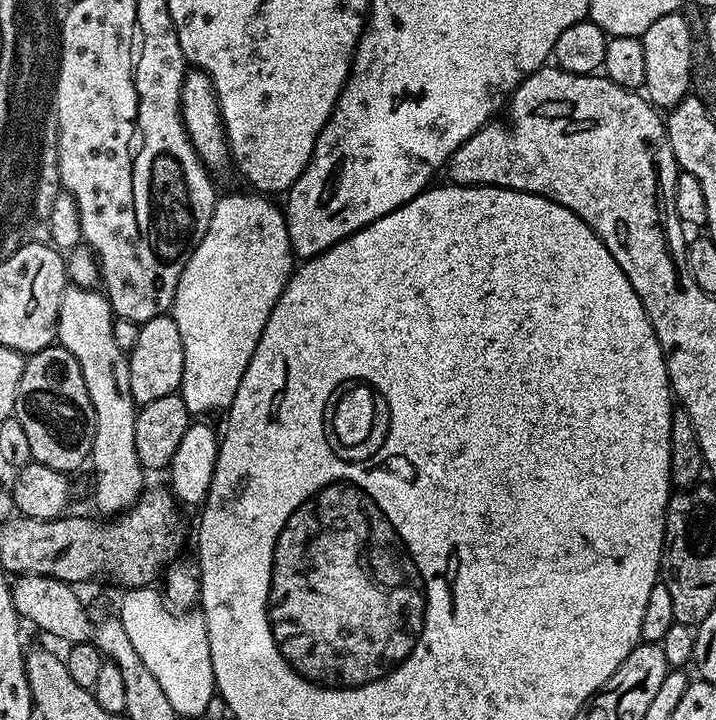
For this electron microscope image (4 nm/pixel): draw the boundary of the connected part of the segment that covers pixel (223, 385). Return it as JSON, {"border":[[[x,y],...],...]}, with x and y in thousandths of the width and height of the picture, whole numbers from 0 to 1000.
{"border":[[[339,265],[303,276],[293,314],[288,314],[288,325],[282,325],[271,353],[265,353],[254,386],[249,386],[237,429],[243,447],[249,447],[249,464],[254,464],[257,507],[249,547],[268,575],[317,569],[324,563],[338,519],[344,519],[344,508],[366,469],[372,442],[377,442],[377,431],[383,431],[411,376],[411,351],[395,293],[387,285],[384,289],[373,271]]]}

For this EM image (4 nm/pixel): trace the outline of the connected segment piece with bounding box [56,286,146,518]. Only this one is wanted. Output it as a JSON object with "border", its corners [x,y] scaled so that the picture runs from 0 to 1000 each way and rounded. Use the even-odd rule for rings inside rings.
{"border":[[[96,397],[87,408],[87,425],[81,425],[81,453],[78,465],[84,482],[98,486],[109,497],[126,558],[131,564],[131,614],[126,644],[134,649],[134,706],[141,718],[155,719],[173,710],[203,682],[203,651],[196,647],[193,625],[187,622],[187,586],[193,564],[182,547],[182,514],[176,489],[166,483],[161,472],[159,435],[151,413],[134,400],[109,400]]]}

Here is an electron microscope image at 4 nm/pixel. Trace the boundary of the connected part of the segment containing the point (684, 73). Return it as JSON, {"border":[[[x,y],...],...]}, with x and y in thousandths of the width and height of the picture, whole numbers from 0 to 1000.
{"border":[[[937,17],[919,25],[919,31],[899,44],[894,56],[897,75],[902,81],[898,126],[918,151],[937,153],[947,140],[962,132],[966,122],[968,60],[966,39],[950,17]]]}

